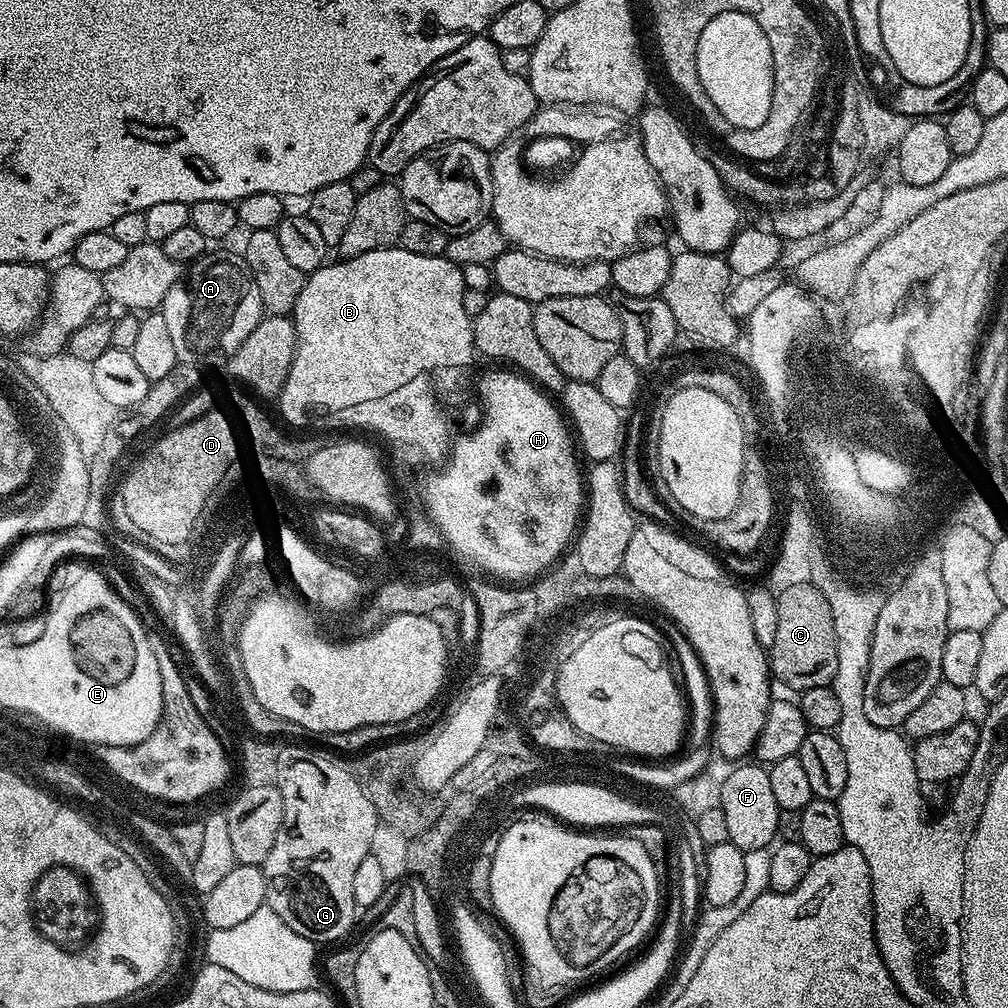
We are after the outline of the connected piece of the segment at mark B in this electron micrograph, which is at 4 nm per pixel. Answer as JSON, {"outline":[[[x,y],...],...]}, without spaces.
{"outline":[[[399,246],[370,250],[366,254],[340,258],[337,261],[337,264],[325,263],[324,267],[311,273],[302,286],[302,294],[298,294],[294,313],[296,353],[294,362],[290,366],[290,374],[278,397],[285,425],[300,424],[303,420],[305,423],[311,417],[316,404],[328,404],[328,408],[340,408],[340,404],[356,404],[356,400],[368,400],[368,396],[380,396],[380,392],[388,392],[388,388],[396,388],[396,384],[404,384],[404,380],[408,380],[408,376],[416,376],[416,372],[420,372],[420,368],[432,368],[432,364],[464,364],[464,360],[474,360],[473,317],[468,316],[466,306],[462,306],[465,286],[461,265],[449,260],[445,255],[410,254],[410,250]]]}

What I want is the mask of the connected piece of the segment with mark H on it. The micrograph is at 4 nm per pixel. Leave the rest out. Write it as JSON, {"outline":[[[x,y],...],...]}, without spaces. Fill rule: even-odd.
{"outline":[[[501,369],[485,375],[483,373],[476,384],[477,394],[484,398],[486,404],[484,436],[510,434],[506,466],[498,472],[496,488],[490,492],[492,498],[486,496],[486,490],[476,486],[476,480],[468,480],[476,472],[476,450],[480,448],[478,436],[458,444],[458,457],[454,458],[454,466],[448,474],[438,476],[430,484],[424,506],[438,529],[448,534],[448,546],[452,550],[460,548],[460,551],[472,556],[480,564],[500,574],[518,576],[525,581],[547,571],[569,547],[584,508],[584,476],[574,452],[576,446],[573,437],[559,407],[555,407],[549,400],[551,397],[527,377],[512,370]]]}

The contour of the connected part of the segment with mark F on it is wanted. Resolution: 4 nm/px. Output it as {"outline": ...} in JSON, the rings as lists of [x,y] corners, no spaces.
{"outline":[[[740,762],[735,765],[730,778],[723,783],[719,806],[726,818],[729,841],[745,853],[768,848],[777,839],[776,827],[780,813],[780,807],[778,802],[774,802],[774,793],[770,787],[768,768],[759,762],[748,763]]]}

